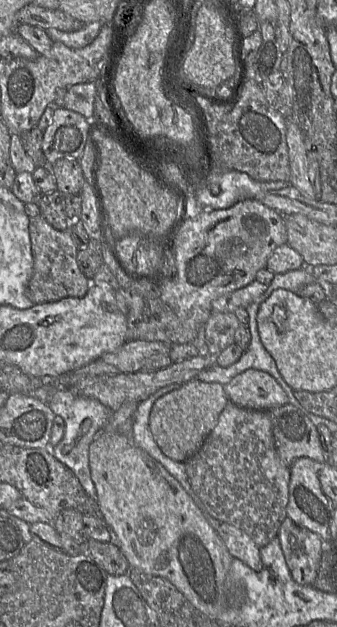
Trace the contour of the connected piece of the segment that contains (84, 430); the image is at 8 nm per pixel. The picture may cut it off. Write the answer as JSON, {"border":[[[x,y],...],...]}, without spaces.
{"border":[[[48,389],[48,395],[51,396],[48,406],[55,415],[60,416],[64,420],[65,432],[58,445],[53,446],[49,442],[45,448],[47,452],[73,472],[86,494],[97,501],[96,489],[90,474],[88,449],[91,442],[108,423],[114,411],[96,399],[78,395],[69,389]]]}

